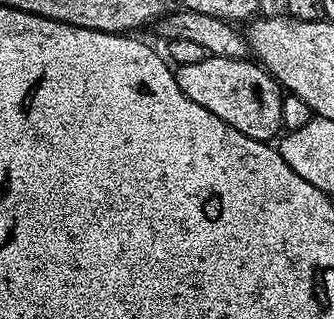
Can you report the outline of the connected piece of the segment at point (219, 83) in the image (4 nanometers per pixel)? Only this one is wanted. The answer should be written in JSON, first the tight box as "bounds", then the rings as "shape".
{"bounds":[177,56,284,142],"shape":[[[213,56],[203,59],[203,62],[190,62],[187,66],[177,67],[178,87],[184,96],[201,102],[208,112],[220,116],[220,120],[236,128],[236,132],[252,136],[252,140],[270,142],[277,139],[282,130],[284,91],[273,76],[250,60]]]}

